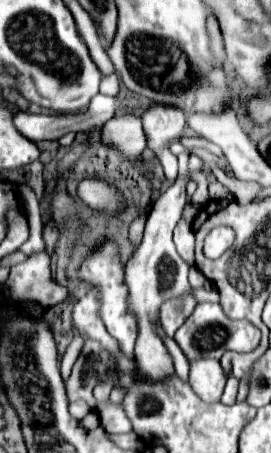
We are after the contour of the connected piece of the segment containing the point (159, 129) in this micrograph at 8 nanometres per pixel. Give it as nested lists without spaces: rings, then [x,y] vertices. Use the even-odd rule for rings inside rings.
[[[152,102],[142,110],[142,124],[148,136],[148,148],[160,160],[166,178],[176,180],[178,160],[168,150],[168,142],[174,138],[174,134],[168,132],[182,132],[186,128],[186,114],[182,112],[182,108]]]

